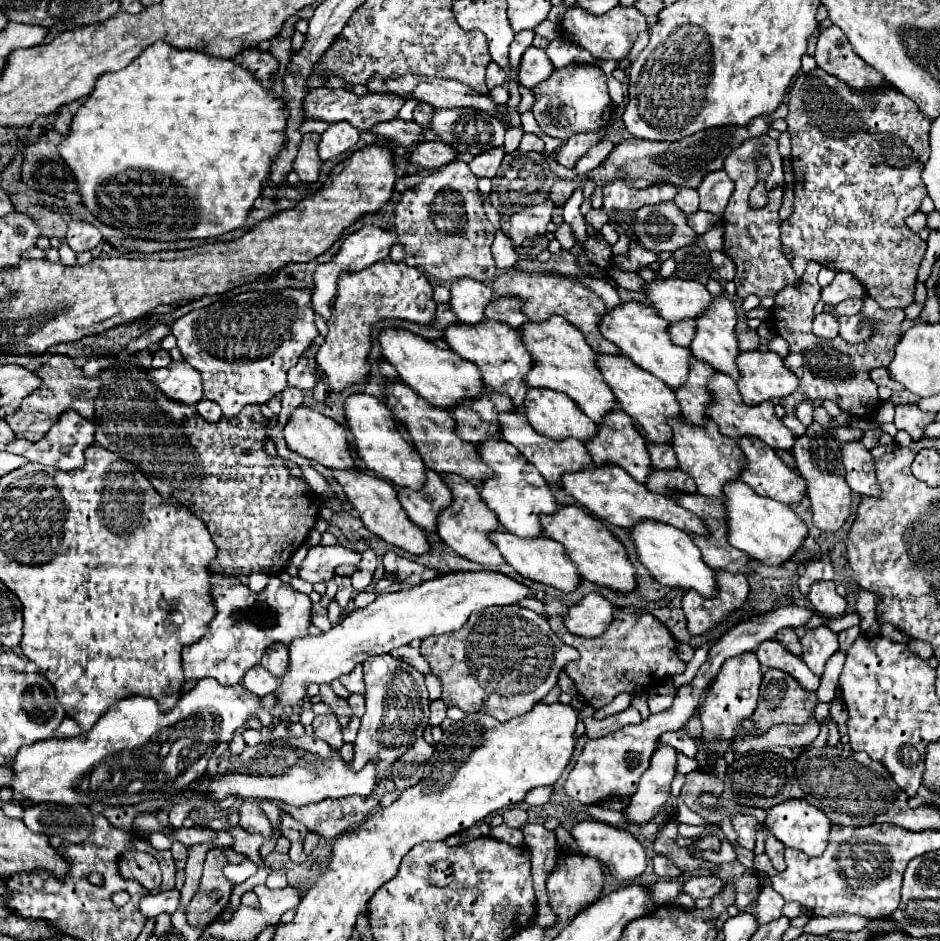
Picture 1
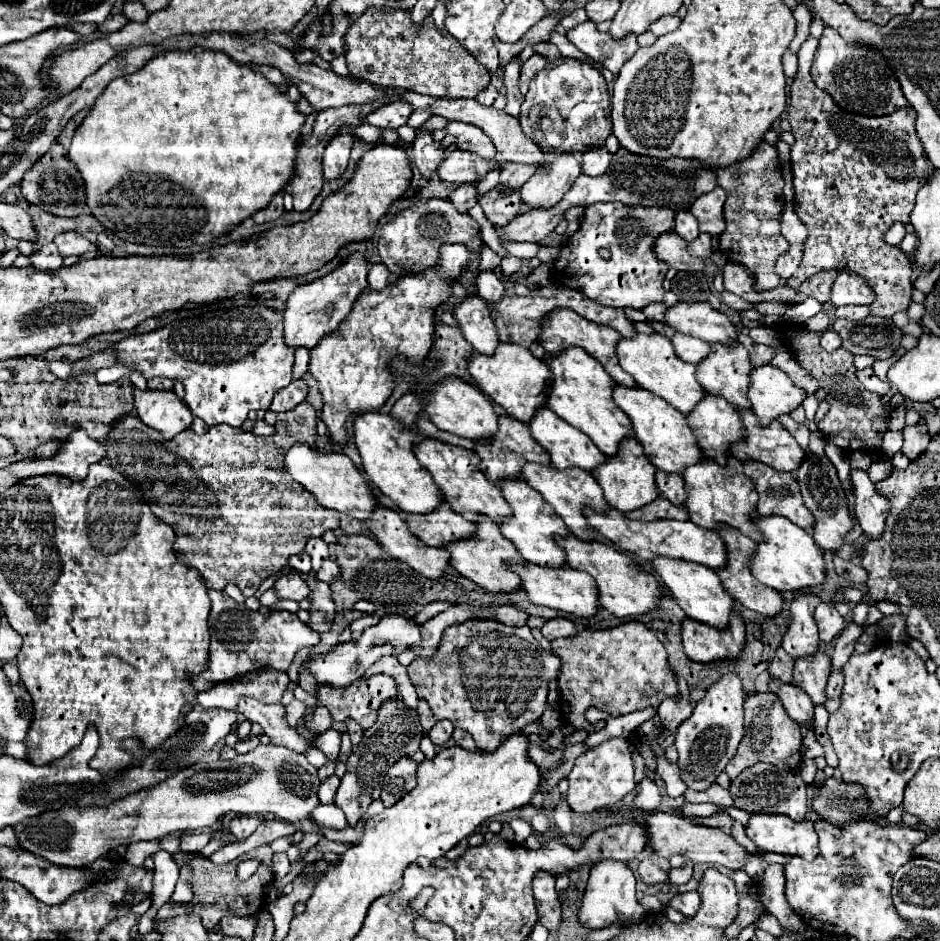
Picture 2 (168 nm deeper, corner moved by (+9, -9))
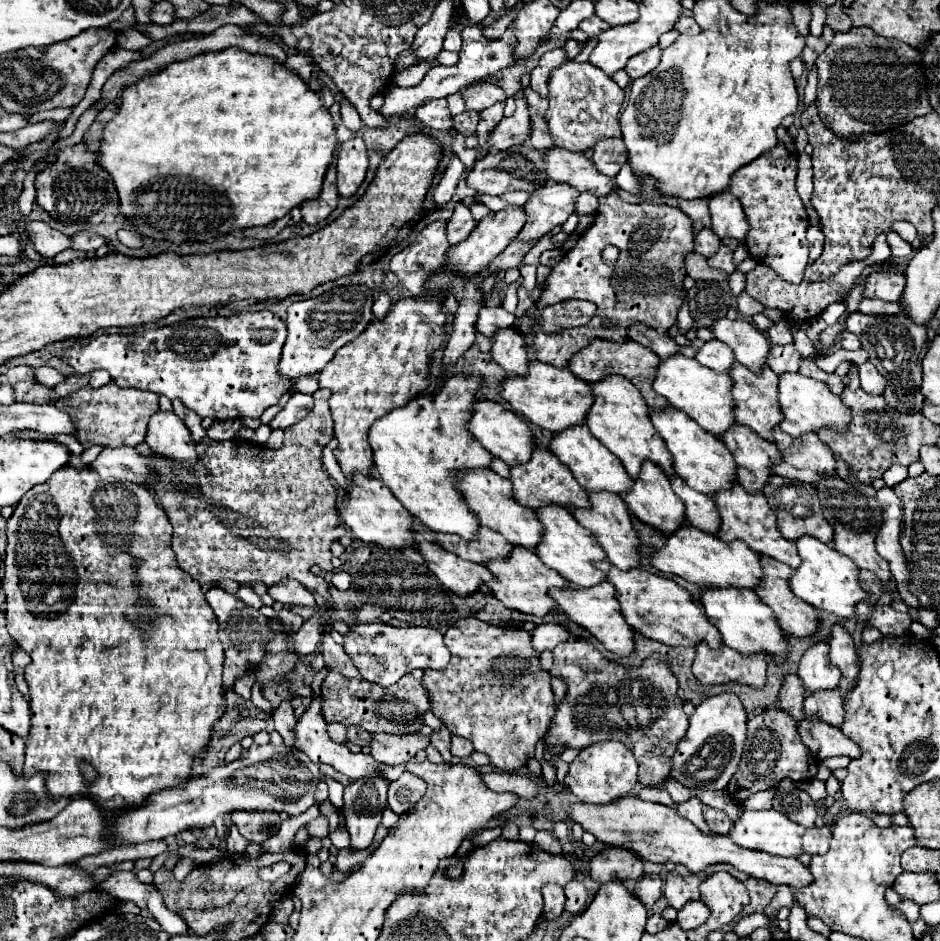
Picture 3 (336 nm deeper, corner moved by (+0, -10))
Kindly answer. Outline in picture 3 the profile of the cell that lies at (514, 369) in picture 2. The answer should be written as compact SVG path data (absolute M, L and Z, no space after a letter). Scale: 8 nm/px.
M530 362L530 374L526 378L508 378L500 384L500 390L516 414L550 432L562 432L570 426L584 424L594 398L590 384L568 372L568 368L552 368L542 362Z

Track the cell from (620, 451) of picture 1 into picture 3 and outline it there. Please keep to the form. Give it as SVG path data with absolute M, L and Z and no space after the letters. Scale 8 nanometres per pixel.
M644 462L642 464L642 472L640 478L634 482L634 488L628 492L628 496L624 498L624 502L628 504L628 508L644 522L650 524L652 528L656 528L658 532L664 532L664 536L668 538L676 528L680 528L686 520L686 508L684 502L674 494L668 476L654 464L654 462Z

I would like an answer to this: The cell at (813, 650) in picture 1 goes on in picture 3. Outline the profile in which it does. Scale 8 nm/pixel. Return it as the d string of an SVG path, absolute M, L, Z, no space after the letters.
M840 688L828 690L828 692L816 692L814 696L808 696L804 700L804 714L808 718L818 718L834 728L840 728L844 722L844 706Z

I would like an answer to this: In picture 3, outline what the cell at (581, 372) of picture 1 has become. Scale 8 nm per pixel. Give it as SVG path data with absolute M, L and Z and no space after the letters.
M608 376L600 382L590 384L596 400L590 406L586 424L590 428L590 432L610 450L614 452L620 462L624 464L624 468L628 470L628 474L636 480L636 476L640 474L640 466L646 460L656 462L666 474L668 478L672 478L672 454L668 452L664 440L660 440L660 434L656 432L656 428L650 422L650 410L644 404L644 398L640 396L640 390L632 386L630 380L622 378L622 376Z

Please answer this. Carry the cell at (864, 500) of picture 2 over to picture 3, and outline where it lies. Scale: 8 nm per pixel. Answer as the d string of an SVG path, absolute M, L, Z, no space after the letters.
M888 486L878 490L878 494L876 494L876 500L882 506L882 514L884 514L884 524L882 524L882 530L878 532L876 550L882 558L888 560L902 600L912 608L920 608L920 602L916 602L916 596L910 594L910 570L906 566L906 556L904 556L902 546L900 546L902 506L898 502L888 504L886 496L894 496L894 490Z

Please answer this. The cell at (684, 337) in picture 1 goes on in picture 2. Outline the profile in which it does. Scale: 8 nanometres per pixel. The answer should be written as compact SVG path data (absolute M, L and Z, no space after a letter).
M675 333L671 339L673 347L675 347L675 355L679 355L683 361L687 363L699 363L703 357L707 357L709 353L709 345L701 339L683 335L683 333Z

